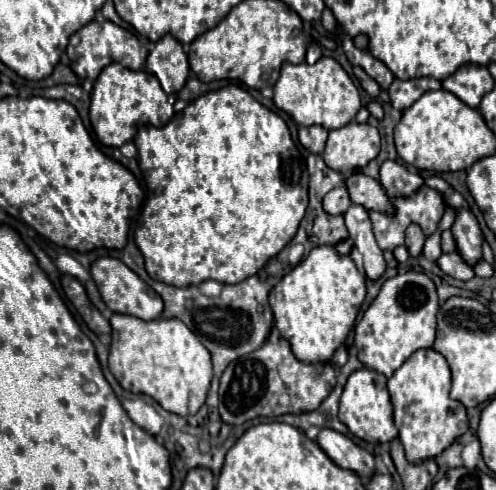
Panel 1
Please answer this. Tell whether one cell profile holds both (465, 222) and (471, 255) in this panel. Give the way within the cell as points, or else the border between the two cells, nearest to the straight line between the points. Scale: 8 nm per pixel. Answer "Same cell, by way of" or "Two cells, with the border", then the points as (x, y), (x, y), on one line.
Same cell, by way of (458, 224), (469, 253)

